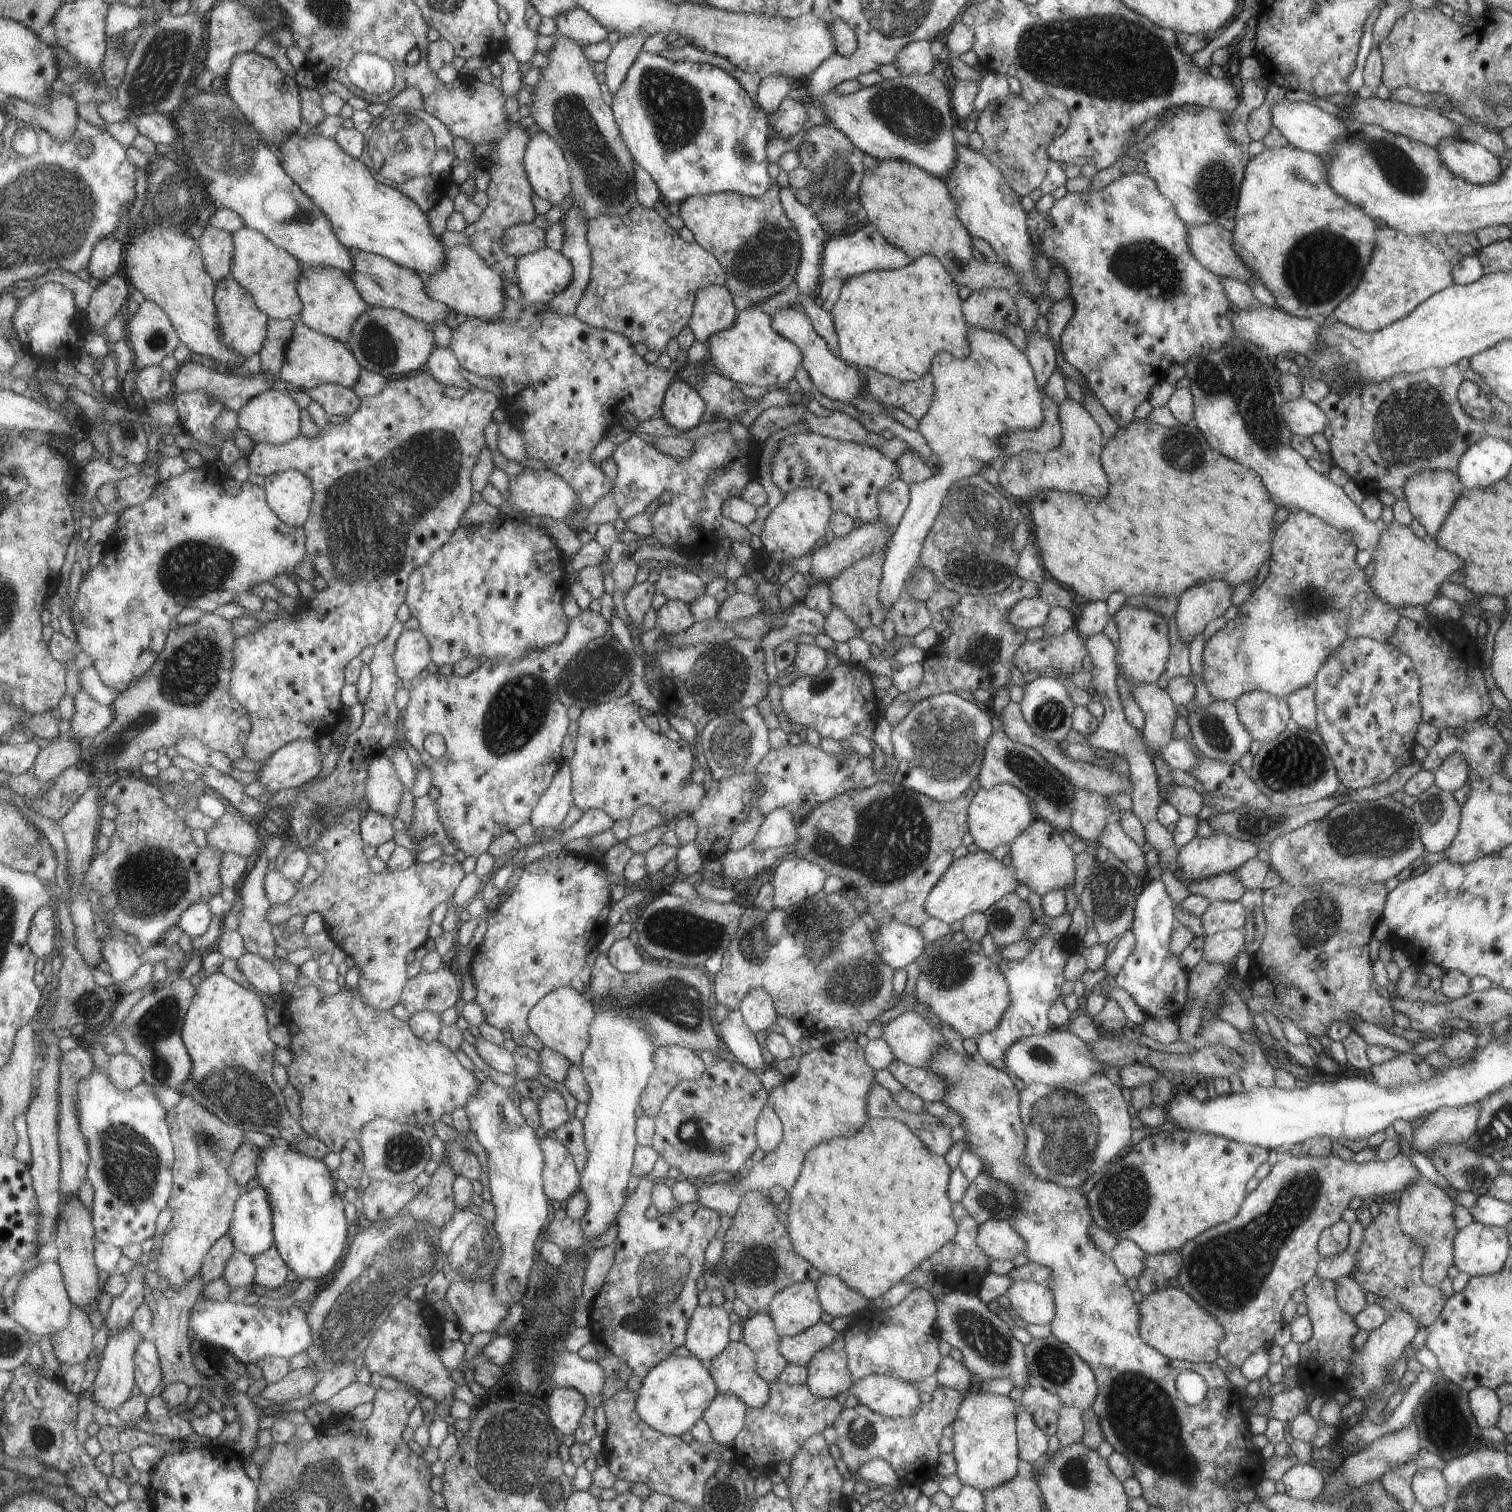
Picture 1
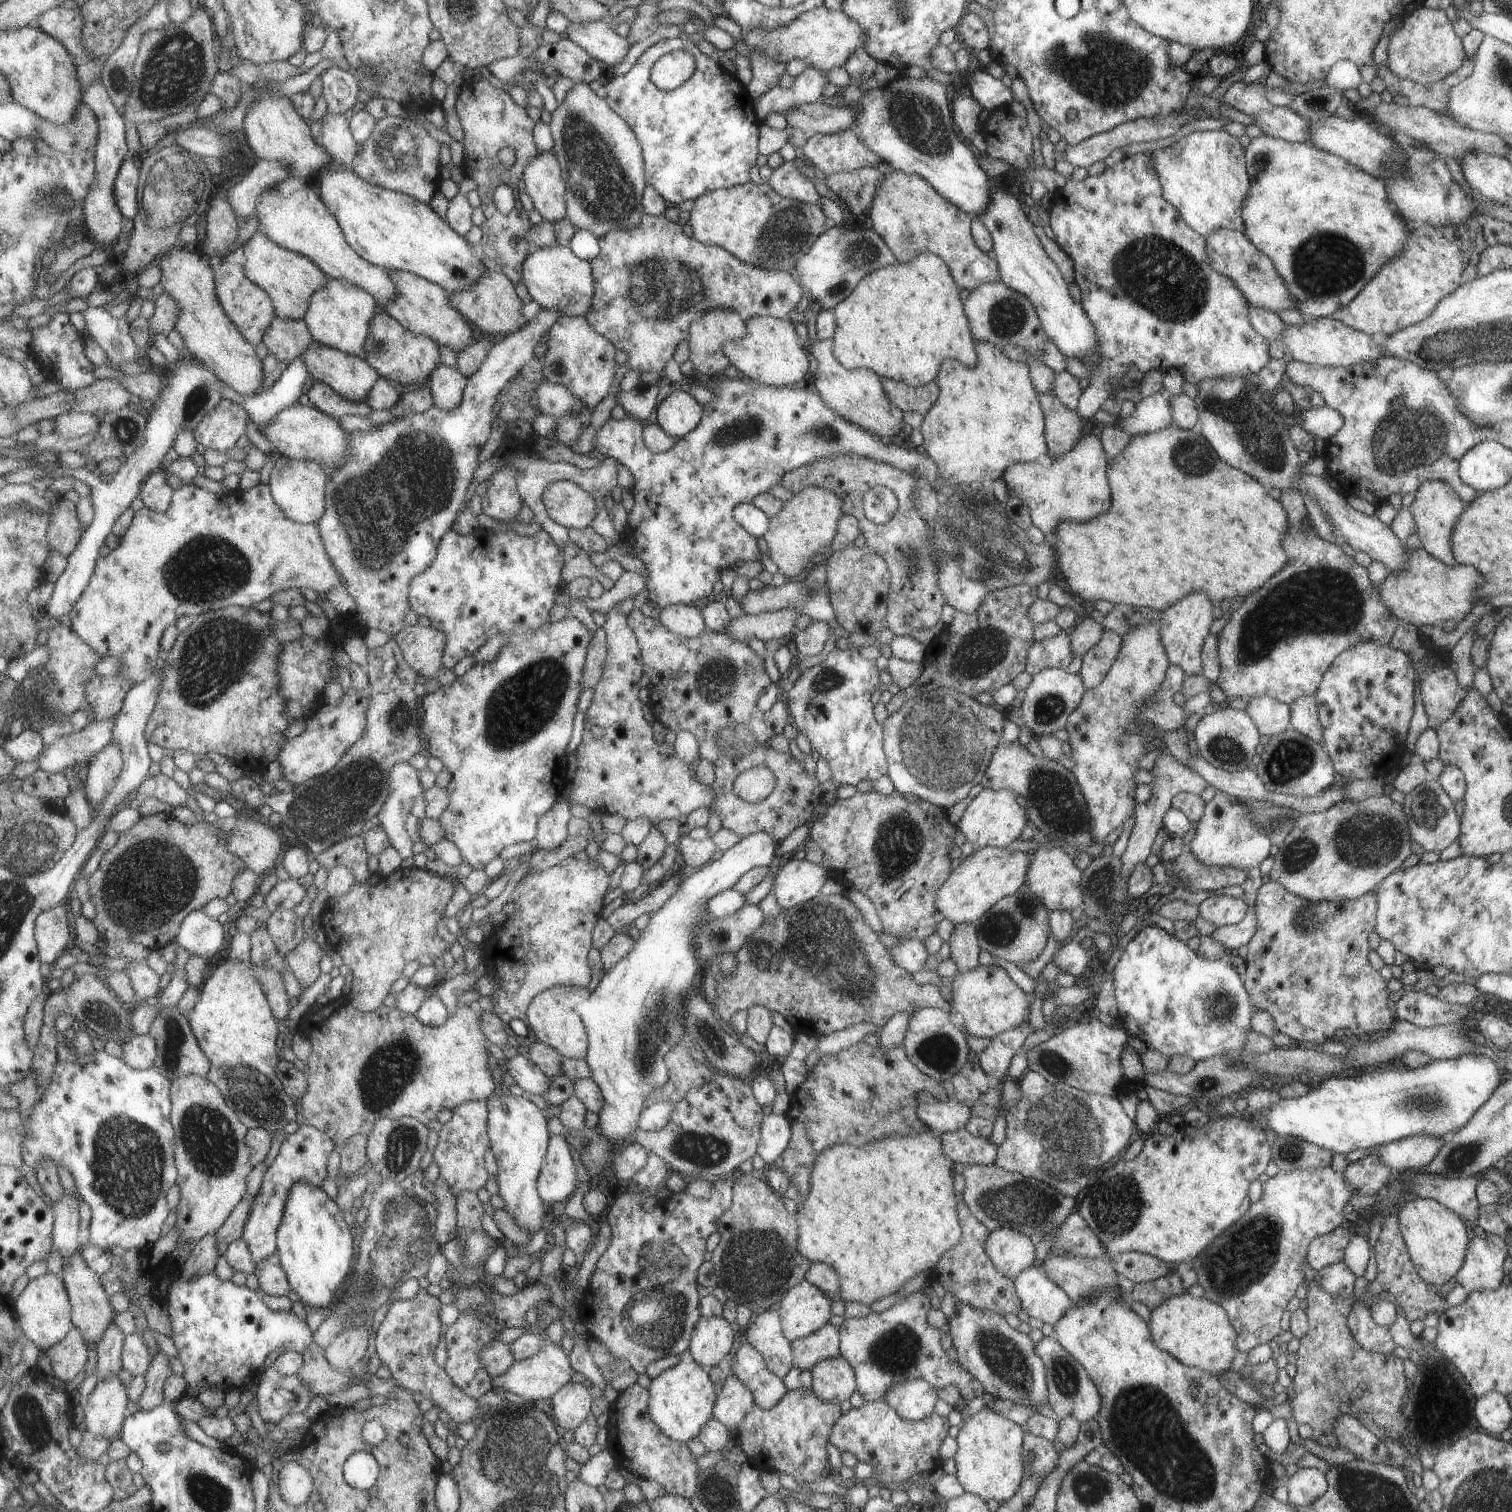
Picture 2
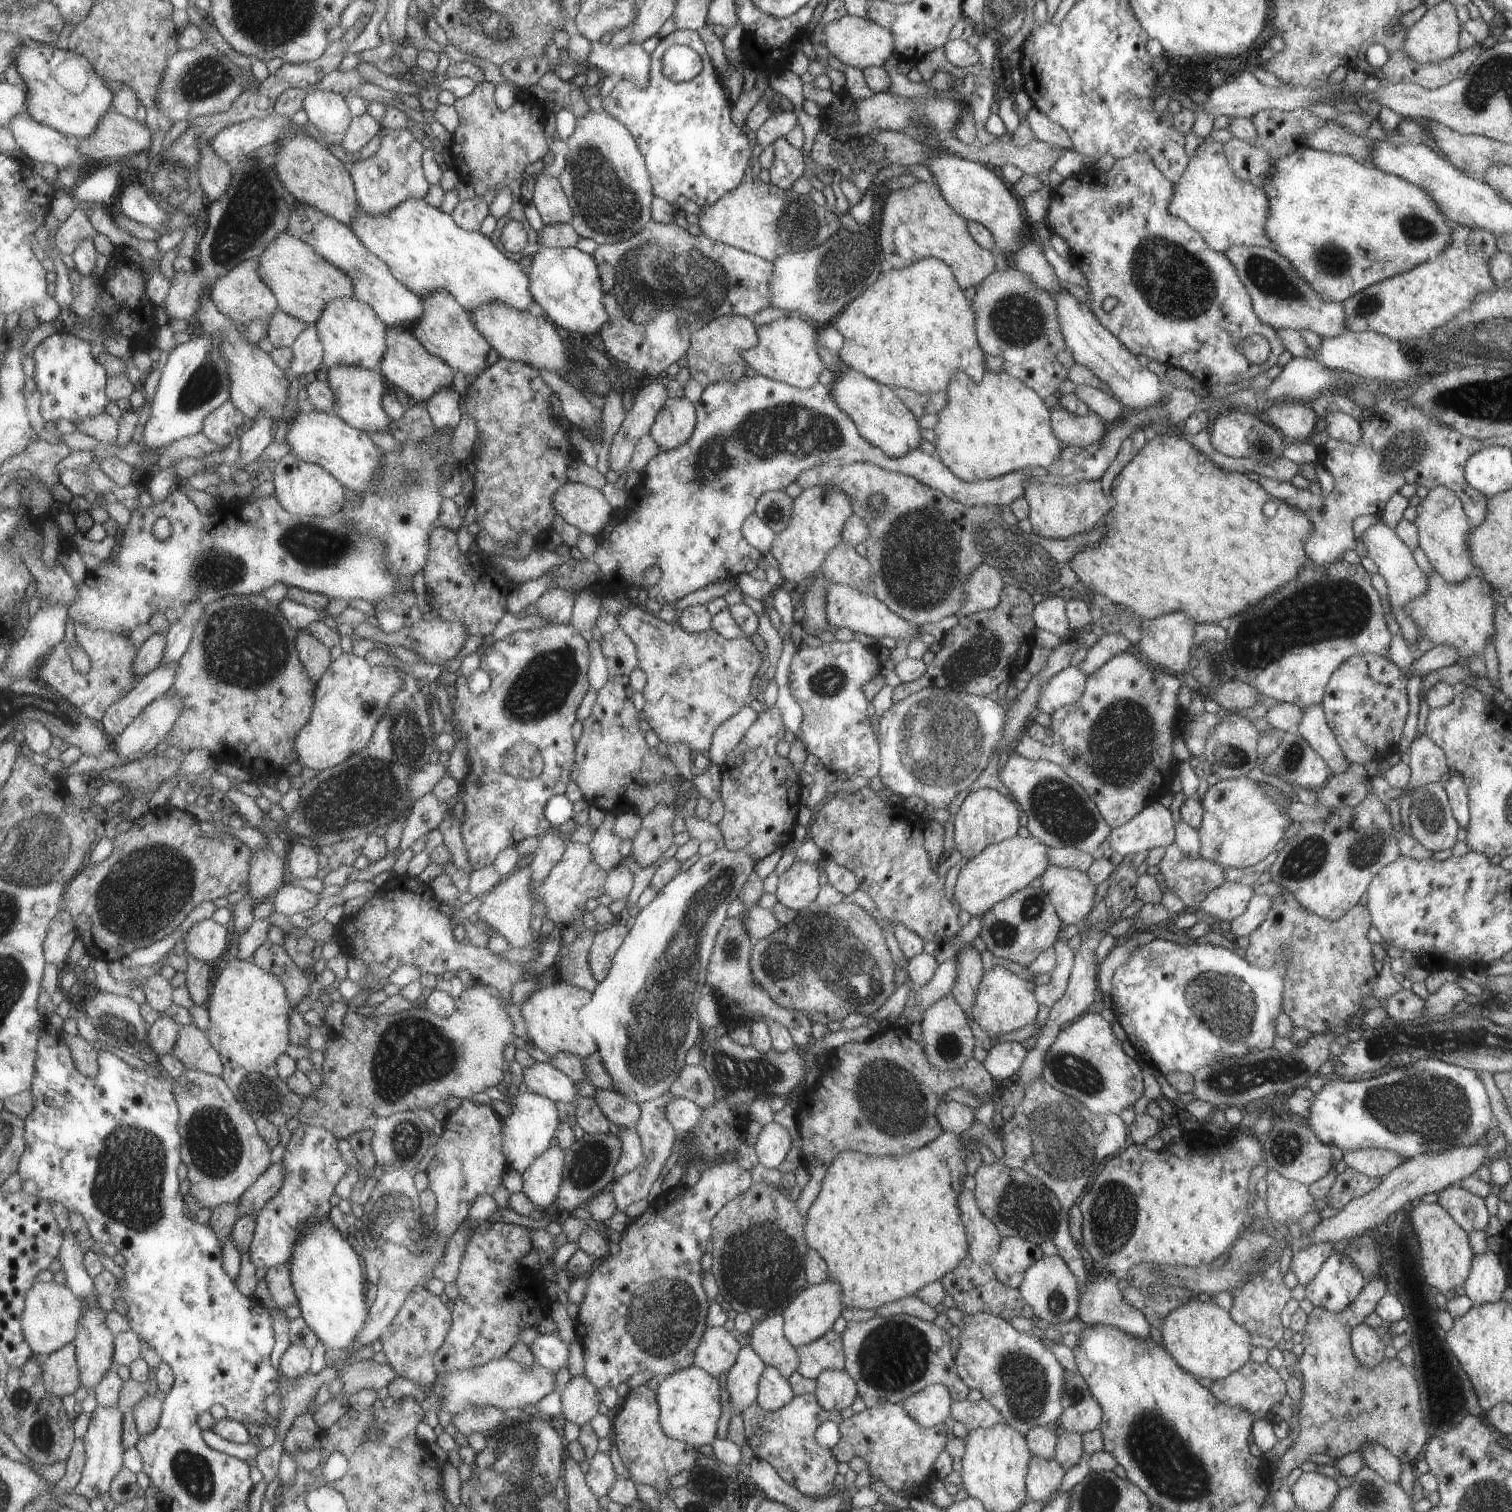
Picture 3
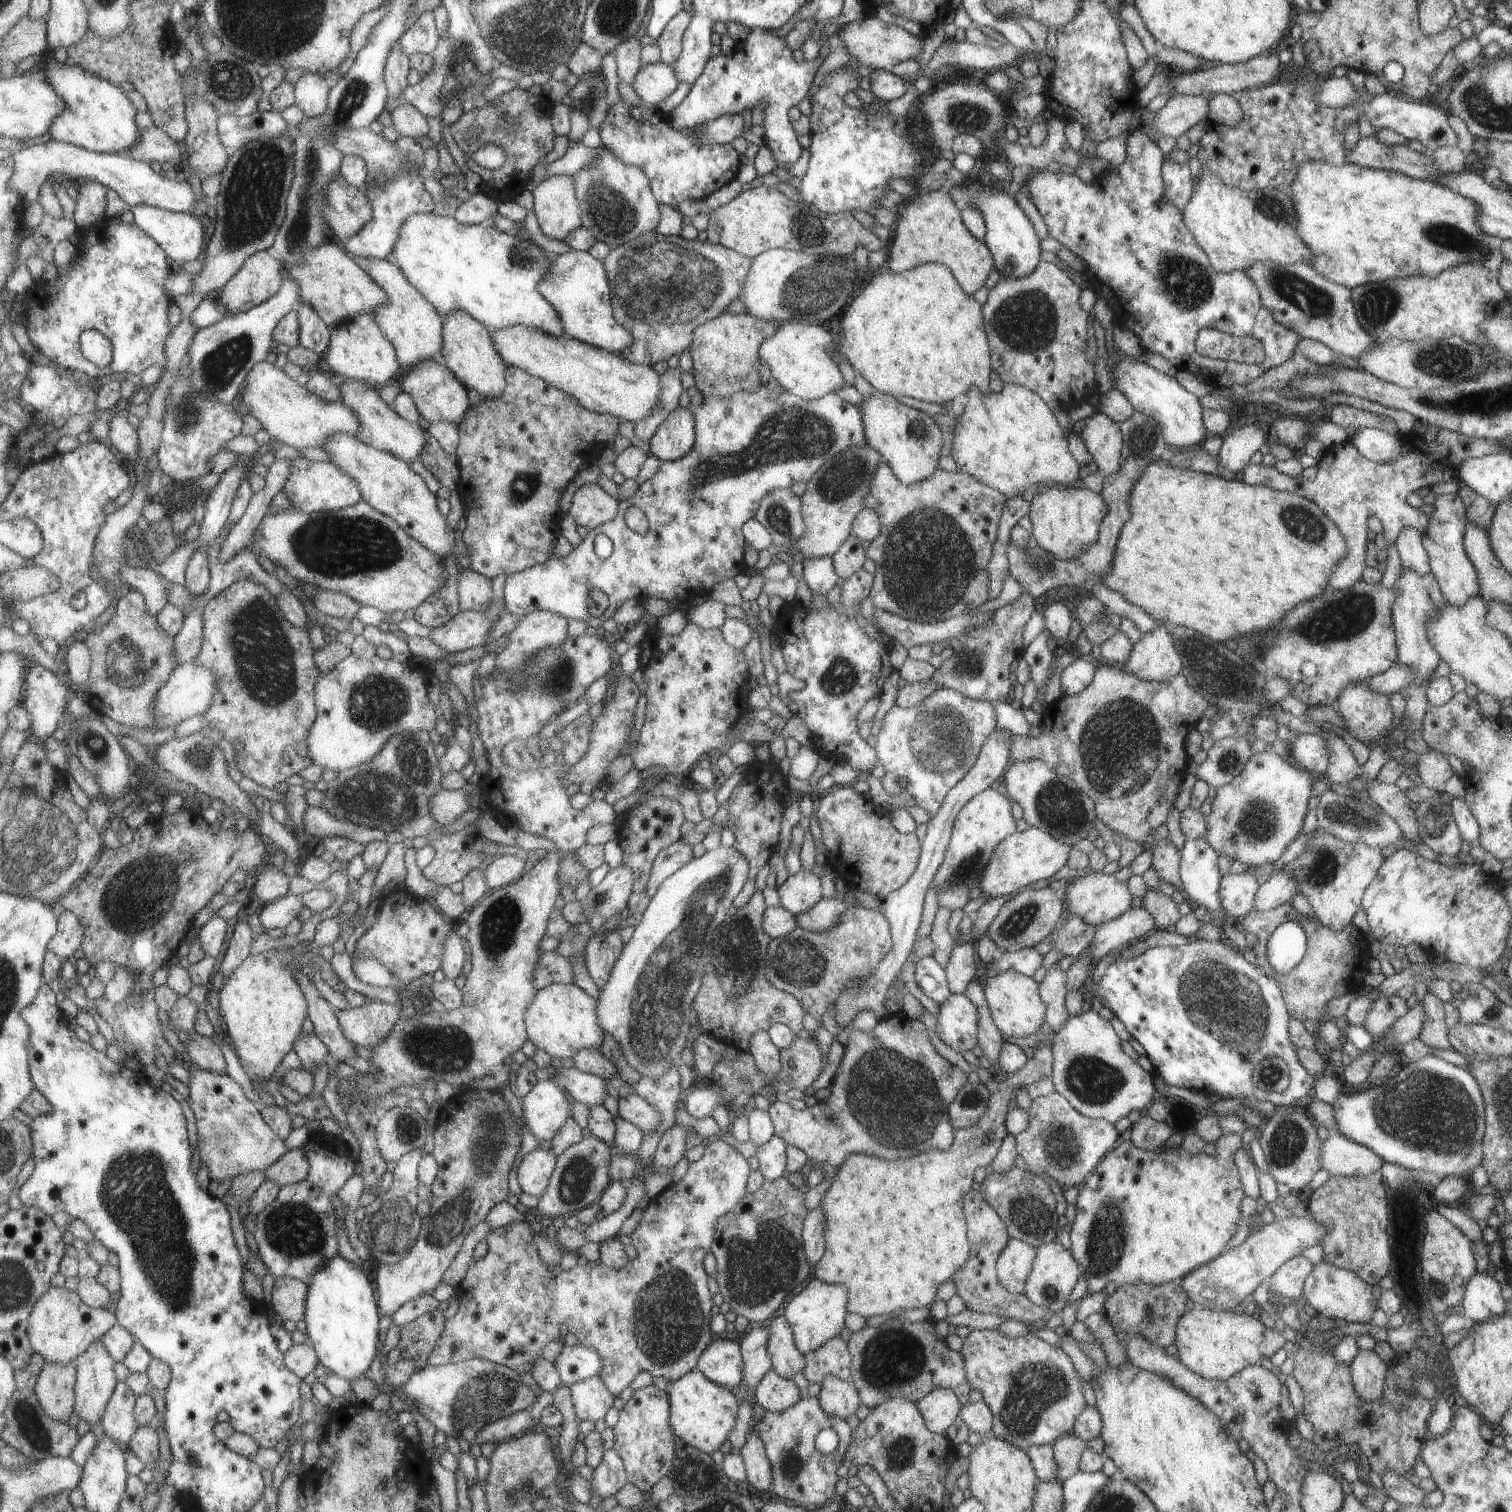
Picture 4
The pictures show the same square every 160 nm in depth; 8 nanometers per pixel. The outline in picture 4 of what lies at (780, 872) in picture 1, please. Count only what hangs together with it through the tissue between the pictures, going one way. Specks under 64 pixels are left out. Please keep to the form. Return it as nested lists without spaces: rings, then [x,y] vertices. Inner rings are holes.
[[[799,869],[795,874],[788,876],[776,889],[779,906],[794,916],[807,911],[821,898],[819,878],[804,869]]]

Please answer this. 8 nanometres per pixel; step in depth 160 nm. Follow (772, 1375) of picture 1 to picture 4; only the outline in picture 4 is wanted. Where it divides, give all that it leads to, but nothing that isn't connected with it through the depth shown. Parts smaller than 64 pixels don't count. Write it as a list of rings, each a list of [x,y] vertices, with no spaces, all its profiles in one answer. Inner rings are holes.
[[[779,1313],[766,1322],[766,1351],[772,1369],[785,1379],[801,1374],[804,1368],[804,1355],[793,1340],[792,1327]]]

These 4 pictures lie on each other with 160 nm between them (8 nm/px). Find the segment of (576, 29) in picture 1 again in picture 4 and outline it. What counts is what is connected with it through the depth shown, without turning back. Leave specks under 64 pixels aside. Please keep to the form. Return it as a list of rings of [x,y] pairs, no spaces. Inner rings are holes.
[[[660,60],[640,68],[633,88],[643,102],[657,106],[675,90],[677,83],[672,68]]]

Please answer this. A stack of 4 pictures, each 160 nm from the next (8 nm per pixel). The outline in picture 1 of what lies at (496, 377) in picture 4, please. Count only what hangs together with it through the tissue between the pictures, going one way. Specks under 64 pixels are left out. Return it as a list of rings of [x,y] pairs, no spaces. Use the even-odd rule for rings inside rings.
[[[355,247],[349,248],[349,250],[352,252],[354,266],[350,272],[350,277],[370,307],[402,310],[409,316],[425,321],[431,326],[435,322],[445,320],[445,316],[451,309],[445,303],[436,301],[427,294],[423,275],[397,264],[389,257],[365,252]]]

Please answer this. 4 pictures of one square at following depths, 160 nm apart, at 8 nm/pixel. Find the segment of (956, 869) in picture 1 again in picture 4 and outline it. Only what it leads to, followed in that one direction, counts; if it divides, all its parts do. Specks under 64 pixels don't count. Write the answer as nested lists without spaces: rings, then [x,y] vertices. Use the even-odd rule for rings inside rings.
[[[1028,826],[1021,832],[1006,836],[996,844],[991,859],[980,876],[978,887],[989,899],[1016,893],[1031,882],[1051,878],[1064,865],[1069,849],[1073,848],[1060,843],[1041,829]]]

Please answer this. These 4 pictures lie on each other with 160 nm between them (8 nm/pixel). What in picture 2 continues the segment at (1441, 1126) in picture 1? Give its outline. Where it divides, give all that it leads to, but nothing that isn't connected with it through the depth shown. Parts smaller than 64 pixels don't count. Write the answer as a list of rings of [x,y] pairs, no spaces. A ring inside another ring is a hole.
[[[1421,1132],[1388,1142],[1377,1150],[1376,1155],[1397,1175],[1405,1169],[1427,1167],[1444,1146],[1447,1138],[1448,1135],[1441,1138]]]

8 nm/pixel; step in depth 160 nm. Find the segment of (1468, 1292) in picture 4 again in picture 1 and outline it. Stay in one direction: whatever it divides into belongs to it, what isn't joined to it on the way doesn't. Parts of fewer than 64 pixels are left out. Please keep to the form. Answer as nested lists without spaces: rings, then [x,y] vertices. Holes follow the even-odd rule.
[[[1471,1221],[1452,1240],[1453,1264],[1470,1277],[1501,1270],[1507,1256],[1507,1232],[1503,1227]]]

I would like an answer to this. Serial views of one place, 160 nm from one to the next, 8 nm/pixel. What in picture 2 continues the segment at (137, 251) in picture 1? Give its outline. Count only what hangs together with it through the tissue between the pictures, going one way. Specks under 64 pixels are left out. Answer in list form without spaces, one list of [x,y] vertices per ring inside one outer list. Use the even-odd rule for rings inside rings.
[[[175,246],[165,255],[160,256],[156,262],[156,265],[161,270],[160,283],[163,286],[163,290],[175,300],[179,307],[182,307],[182,312],[178,312],[176,330],[181,334],[181,338],[185,342],[185,350],[189,355],[201,360],[223,382],[243,394],[244,397],[256,395],[261,392],[261,388],[264,386],[263,360],[259,360],[255,347],[245,340],[240,329],[237,328],[237,325],[225,312],[216,289],[216,272],[213,264],[211,262],[207,264],[203,258],[204,255],[192,251],[190,248],[183,250],[183,246]]]

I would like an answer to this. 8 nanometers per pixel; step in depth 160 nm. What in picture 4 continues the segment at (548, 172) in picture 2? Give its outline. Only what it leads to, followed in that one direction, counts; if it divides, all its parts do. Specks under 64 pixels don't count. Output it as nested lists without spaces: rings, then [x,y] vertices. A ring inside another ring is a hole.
[[[572,172],[566,175],[554,175],[541,181],[533,190],[534,214],[540,228],[550,239],[564,242],[567,235],[582,226],[582,208],[576,195],[575,181]]]

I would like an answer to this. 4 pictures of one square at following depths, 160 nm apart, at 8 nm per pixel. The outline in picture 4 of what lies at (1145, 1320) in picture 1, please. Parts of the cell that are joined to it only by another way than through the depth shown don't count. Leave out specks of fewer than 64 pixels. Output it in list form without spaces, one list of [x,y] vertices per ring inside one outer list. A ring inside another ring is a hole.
[[[1188,1306],[1177,1319],[1174,1342],[1177,1359],[1191,1372],[1206,1379],[1224,1381],[1243,1367],[1257,1365],[1263,1356],[1270,1358],[1275,1350],[1287,1344],[1281,1334],[1265,1328],[1257,1319],[1231,1311],[1217,1311]]]

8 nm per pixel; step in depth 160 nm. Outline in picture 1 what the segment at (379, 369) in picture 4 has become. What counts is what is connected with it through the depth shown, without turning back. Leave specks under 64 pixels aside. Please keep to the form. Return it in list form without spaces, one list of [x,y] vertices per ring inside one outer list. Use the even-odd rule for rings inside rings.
[[[304,264],[304,273],[298,280],[298,291],[304,307],[300,314],[303,320],[327,336],[337,337],[348,344],[351,329],[357,317],[370,306],[361,296],[349,273],[338,268]]]

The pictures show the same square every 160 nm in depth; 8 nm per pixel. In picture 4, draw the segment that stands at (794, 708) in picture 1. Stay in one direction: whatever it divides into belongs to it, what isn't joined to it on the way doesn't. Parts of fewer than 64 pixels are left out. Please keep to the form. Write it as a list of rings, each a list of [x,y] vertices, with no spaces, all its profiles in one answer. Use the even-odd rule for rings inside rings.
[[[857,569],[851,576],[848,576],[842,589],[842,600],[839,608],[829,605],[827,609],[809,610],[800,607],[798,603],[784,602],[782,612],[776,618],[773,635],[781,642],[780,651],[785,662],[785,672],[791,674],[793,678],[803,682],[803,688],[787,693],[787,696],[794,701],[797,706],[796,714],[801,722],[807,726],[810,736],[810,752],[813,757],[825,758],[834,764],[849,764],[853,770],[860,775],[869,773],[877,764],[873,748],[869,748],[863,739],[857,736],[857,713],[859,709],[869,700],[869,698],[881,695],[881,686],[885,678],[892,672],[893,668],[889,664],[889,650],[887,647],[877,644],[868,638],[857,625],[853,618],[853,610],[857,602],[862,602],[872,587],[875,576],[867,573],[863,569]]]

